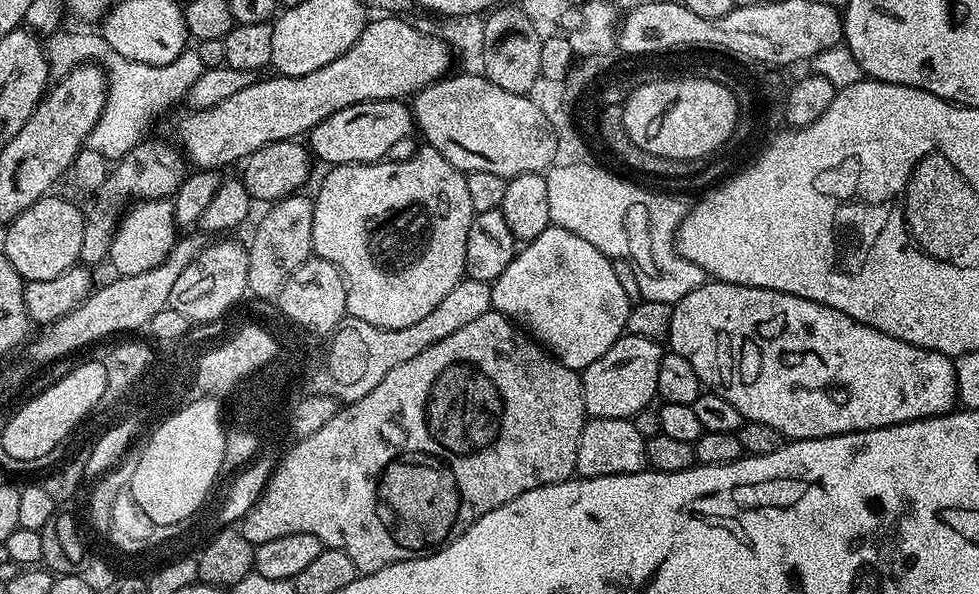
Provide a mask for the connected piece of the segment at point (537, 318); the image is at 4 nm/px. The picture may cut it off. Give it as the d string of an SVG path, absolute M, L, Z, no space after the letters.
M549 226L546 230L542 230L542 234L538 234L538 238L527 241L517 251L515 258L510 262L510 266L506 266L506 270L502 270L502 274L498 274L498 278L491 281L491 286L493 309L519 325L529 337L539 341L551 355L562 362L562 366L567 368L583 370L594 362L598 362L598 358L602 358L602 354L606 354L606 350L610 350L610 346L614 346L614 342L618 342L621 336L625 335L628 327L630 302L626 298L626 290L622 290L618 277L614 275L612 261L602 254L602 250L594 250L594 246L590 246L590 242L586 242L586 238L578 238L578 234L570 234L570 230L562 230L555 226Z

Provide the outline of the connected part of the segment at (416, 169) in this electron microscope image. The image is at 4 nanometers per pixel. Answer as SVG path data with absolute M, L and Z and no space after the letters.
M421 146L409 160L392 159L388 158L374 164L337 164L331 170L325 171L328 173L325 174L320 189L314 192L312 202L314 206L312 251L326 262L334 262L340 268L340 273L348 286L346 306L351 319L370 322L370 326L378 326L386 330L402 330L402 326L414 326L414 322L426 318L426 314L430 314L430 310L434 310L434 306L438 306L438 302L442 302L442 298L446 298L446 294L450 294L450 290L454 290L454 286L465 279L466 234L470 234L474 213L470 206L470 194L466 190L465 173L450 162L446 162L446 158L438 154L438 150Z

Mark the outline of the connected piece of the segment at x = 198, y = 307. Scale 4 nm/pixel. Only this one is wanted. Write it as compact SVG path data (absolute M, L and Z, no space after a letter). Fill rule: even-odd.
M220 238L217 244L209 243L182 270L178 282L174 282L174 290L170 290L168 307L184 314L191 322L198 320L216 320L224 316L248 292L248 250L243 243L236 240Z

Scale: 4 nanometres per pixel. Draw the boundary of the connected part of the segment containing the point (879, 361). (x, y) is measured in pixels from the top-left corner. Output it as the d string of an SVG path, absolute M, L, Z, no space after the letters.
M712 280L698 286L698 290L690 290L686 298L672 305L672 317L670 318L670 334L666 341L671 351L682 354L690 366L694 366L694 374L698 374L701 385L707 391L726 398L742 415L745 421L753 420L762 422L766 426L774 426L789 441L817 440L823 436L841 436L847 432L865 432L875 428L885 428L895 424L905 424L911 420L925 420L931 416L945 416L957 407L956 391L956 365L953 357L926 350L918 346L910 346L910 342L902 342L902 338L894 338L890 334L882 334L882 330L874 330L846 314L842 310L834 310L825 304L810 302L806 298L798 298L794 294L786 294L778 290L766 290L754 286L742 286L731 284L721 280Z

